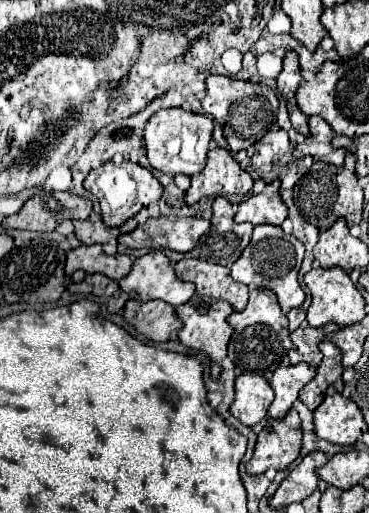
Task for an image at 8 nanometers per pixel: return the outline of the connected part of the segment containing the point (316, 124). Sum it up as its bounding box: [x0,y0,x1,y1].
[307,116,345,166]

